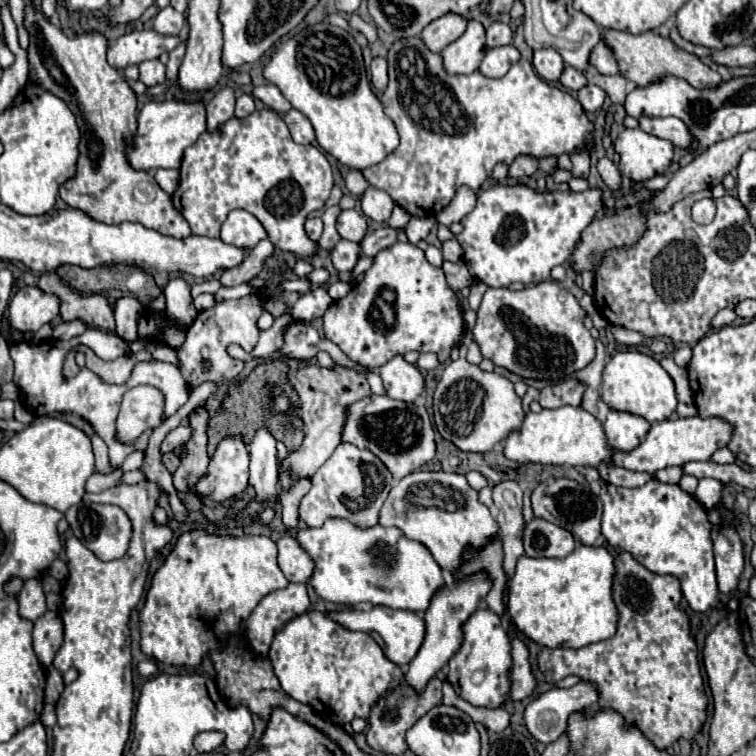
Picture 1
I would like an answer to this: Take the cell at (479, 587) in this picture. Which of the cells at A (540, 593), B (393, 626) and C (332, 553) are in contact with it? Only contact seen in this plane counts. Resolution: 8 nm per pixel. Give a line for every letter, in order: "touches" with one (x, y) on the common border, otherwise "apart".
A: apart
B: touches (420, 645)
C: touches (432, 597)

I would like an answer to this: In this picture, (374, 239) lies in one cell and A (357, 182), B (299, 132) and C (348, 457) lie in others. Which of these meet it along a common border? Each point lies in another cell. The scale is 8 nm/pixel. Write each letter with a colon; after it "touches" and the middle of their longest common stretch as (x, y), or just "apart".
A: apart
B: apart
C: apart

